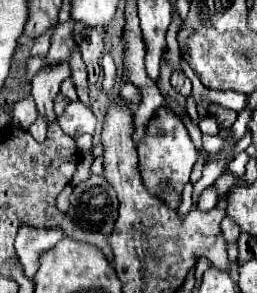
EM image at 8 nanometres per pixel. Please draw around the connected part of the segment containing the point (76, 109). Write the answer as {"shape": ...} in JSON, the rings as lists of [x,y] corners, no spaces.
{"shape":[[[70,101],[58,123],[66,135],[78,137],[82,133],[94,133],[96,117],[92,109],[88,109],[88,105],[84,105],[82,101]]]}

